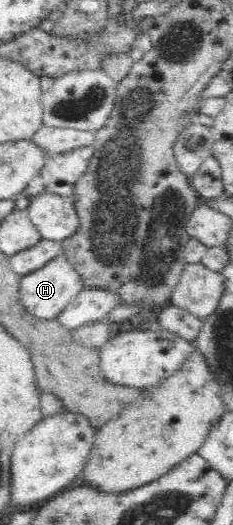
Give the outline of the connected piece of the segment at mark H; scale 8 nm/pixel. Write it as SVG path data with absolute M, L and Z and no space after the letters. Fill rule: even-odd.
M62 252L55 259L51 259L45 267L40 267L20 278L20 302L30 315L38 319L51 320L58 318L61 311L83 288L81 276Z

